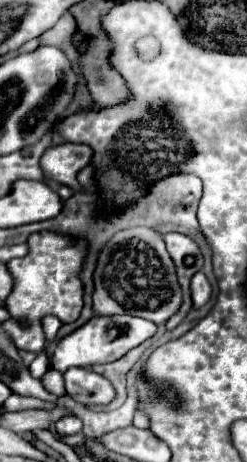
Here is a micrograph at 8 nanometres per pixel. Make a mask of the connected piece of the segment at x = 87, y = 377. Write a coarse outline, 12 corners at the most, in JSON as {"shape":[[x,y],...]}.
{"shape":[[69,368],[65,390],[81,404],[109,404],[111,382],[89,368]]}

